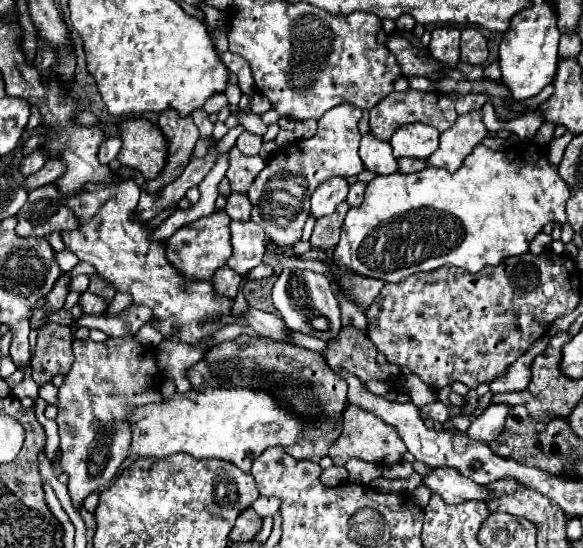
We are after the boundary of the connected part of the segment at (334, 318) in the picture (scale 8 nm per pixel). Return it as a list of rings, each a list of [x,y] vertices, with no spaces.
[[[283,269],[273,283],[271,297],[273,297],[273,305],[281,313],[283,321],[293,331],[299,331],[299,333],[305,333],[305,335],[311,335],[311,337],[317,337],[323,341],[331,341],[339,335],[339,331],[341,331],[339,303],[331,291],[329,279],[325,275],[309,271],[309,269]]]

